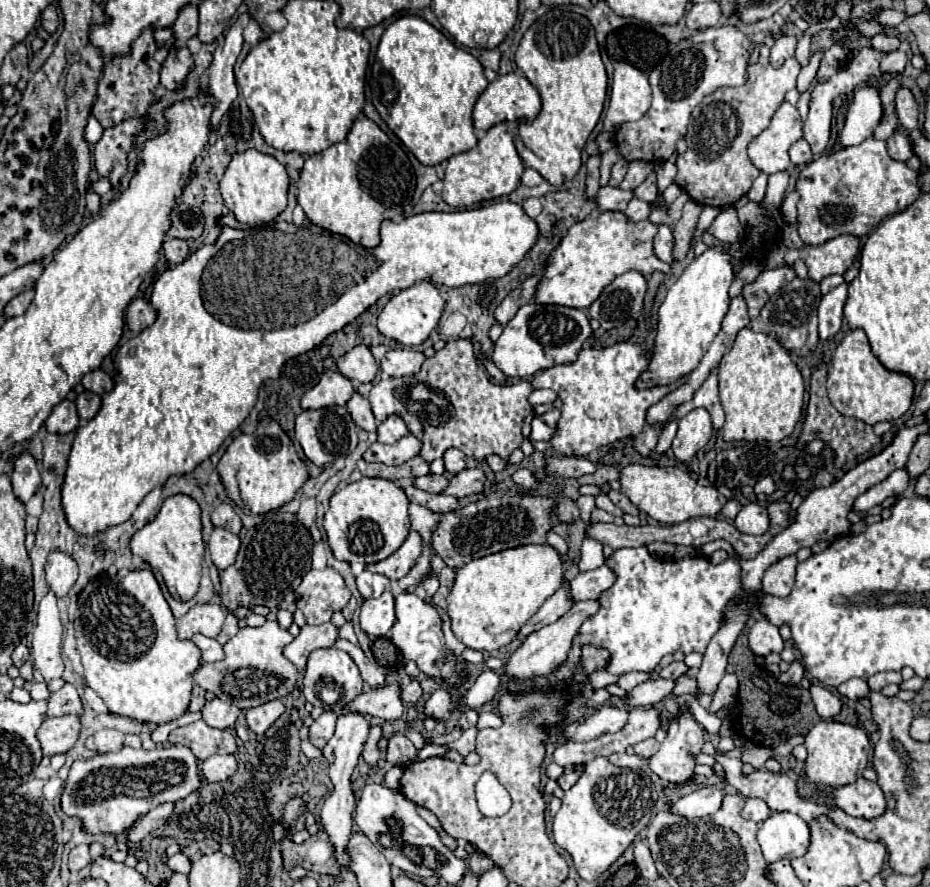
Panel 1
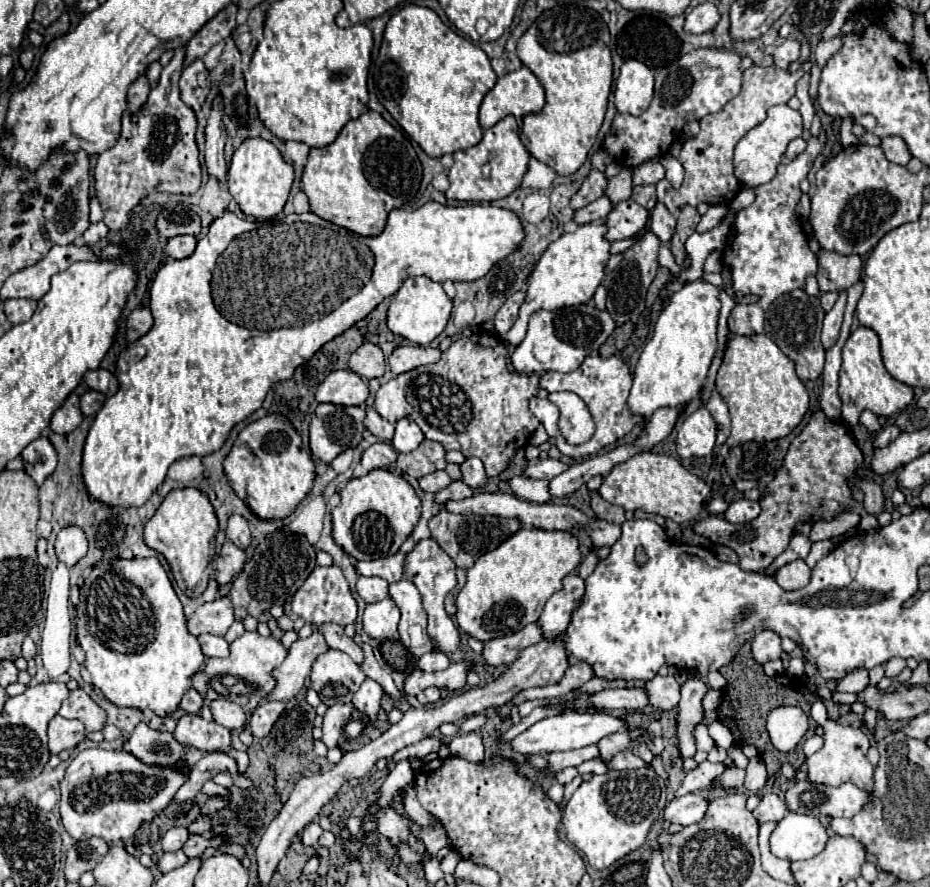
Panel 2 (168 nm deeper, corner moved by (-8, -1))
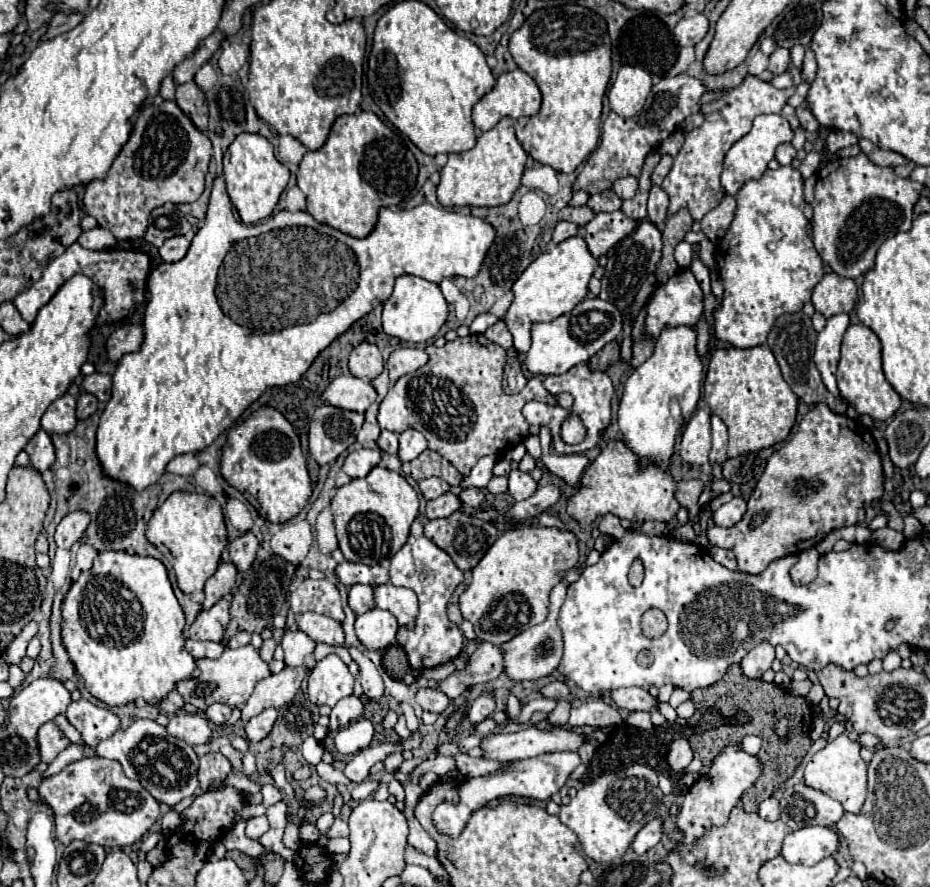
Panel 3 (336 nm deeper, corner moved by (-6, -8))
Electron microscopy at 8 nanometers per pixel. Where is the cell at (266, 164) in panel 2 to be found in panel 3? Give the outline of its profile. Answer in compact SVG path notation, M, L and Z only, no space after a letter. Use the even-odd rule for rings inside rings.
M243 134L233 140L223 158L223 178L227 192L243 224L255 224L275 210L281 192L289 182L289 168L275 158L275 148L259 134Z

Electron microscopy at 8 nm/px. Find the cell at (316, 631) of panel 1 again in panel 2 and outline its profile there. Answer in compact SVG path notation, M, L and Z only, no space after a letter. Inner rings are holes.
M317 631L307 639L297 639L289 649L287 659L273 671L277 685L273 687L273 693L269 693L267 699L287 701L287 699L295 697L301 691L301 687L311 671L313 661L327 649L329 647L325 643L323 635Z

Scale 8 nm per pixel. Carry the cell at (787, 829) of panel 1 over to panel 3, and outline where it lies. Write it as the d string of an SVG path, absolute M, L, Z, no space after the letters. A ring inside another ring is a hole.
M805 826L785 836L781 856L789 864L815 866L817 862L835 854L837 850L839 850L839 838L831 828Z

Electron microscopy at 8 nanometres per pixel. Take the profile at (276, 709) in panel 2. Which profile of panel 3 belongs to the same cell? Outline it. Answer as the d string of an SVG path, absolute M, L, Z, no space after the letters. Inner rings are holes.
M267 708L267 710L263 710L261 714L253 716L253 718L247 722L247 726L245 726L247 740L251 740L251 742L263 740L263 738L267 736L267 732L271 732L271 728L273 728L273 724L275 724L275 720L277 720L277 714L279 714L279 712L277 712L275 708Z

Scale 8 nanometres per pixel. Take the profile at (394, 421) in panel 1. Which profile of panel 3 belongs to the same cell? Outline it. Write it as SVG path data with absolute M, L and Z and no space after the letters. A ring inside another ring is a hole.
M407 428L405 432L399 434L399 460L401 462L409 462L413 458L417 458L423 450L427 450L427 440L421 432L413 430L413 428Z

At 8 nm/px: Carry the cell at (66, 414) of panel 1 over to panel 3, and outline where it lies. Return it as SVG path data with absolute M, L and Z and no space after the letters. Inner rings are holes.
M65 394L65 396L57 398L47 408L47 412L43 414L41 428L47 434L69 434L75 428L75 424L77 424L75 404L77 402L75 402L75 398L71 394Z

